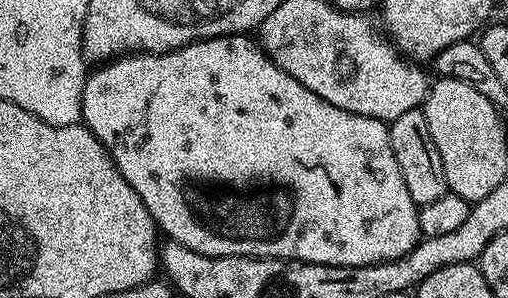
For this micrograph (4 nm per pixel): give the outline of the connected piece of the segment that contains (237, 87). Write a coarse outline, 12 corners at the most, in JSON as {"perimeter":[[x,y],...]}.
{"perimeter":[[252,35],[118,56],[81,120],[168,239],[422,239],[384,120]]}

